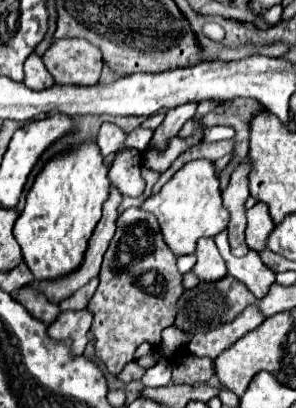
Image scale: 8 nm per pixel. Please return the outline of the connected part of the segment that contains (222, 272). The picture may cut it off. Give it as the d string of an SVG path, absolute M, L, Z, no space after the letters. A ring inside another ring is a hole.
M200 238L196 246L196 256L198 256L198 262L194 266L194 272L198 274L200 280L216 282L228 276L226 262L214 244L214 238Z

